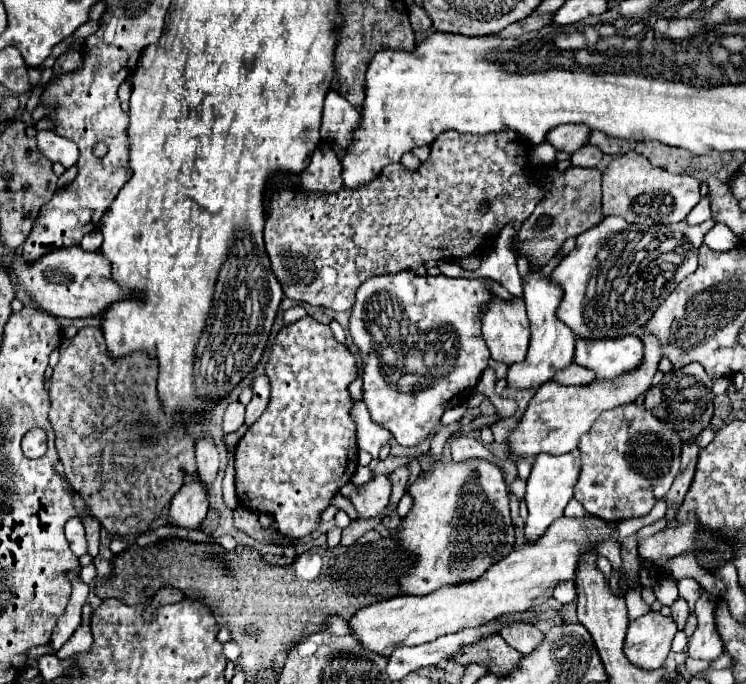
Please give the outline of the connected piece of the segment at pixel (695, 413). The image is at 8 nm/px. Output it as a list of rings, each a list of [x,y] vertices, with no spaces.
[[[698,362],[688,364],[686,368],[670,370],[668,374],[664,374],[664,378],[658,386],[652,386],[646,392],[644,408],[650,410],[658,420],[662,420],[664,424],[670,424],[670,426],[676,416],[676,432],[682,442],[688,442],[688,440],[696,438],[704,428],[712,426],[712,418],[714,418],[712,380]]]

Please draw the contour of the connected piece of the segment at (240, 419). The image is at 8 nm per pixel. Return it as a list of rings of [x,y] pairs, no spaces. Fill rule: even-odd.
[[[232,402],[224,414],[224,422],[222,422],[222,428],[224,432],[234,432],[238,430],[242,424],[244,424],[244,410],[246,406],[242,402]]]

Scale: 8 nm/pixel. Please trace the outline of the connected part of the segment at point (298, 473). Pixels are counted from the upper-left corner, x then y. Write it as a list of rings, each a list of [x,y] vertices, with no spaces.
[[[304,316],[302,320],[284,326],[276,336],[272,354],[266,362],[266,376],[272,386],[268,408],[238,442],[236,496],[240,506],[258,514],[270,514],[284,536],[302,538],[318,528],[322,510],[352,478],[358,466],[356,426],[350,418],[352,398],[348,394],[348,384],[358,376],[358,368],[354,356],[332,336],[328,326]]]

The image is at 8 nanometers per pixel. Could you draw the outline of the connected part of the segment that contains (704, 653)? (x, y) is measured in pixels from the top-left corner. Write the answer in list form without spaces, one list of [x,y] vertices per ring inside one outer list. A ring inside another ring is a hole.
[[[704,592],[694,606],[694,616],[698,620],[694,634],[688,642],[688,656],[700,660],[716,660],[722,654],[722,640],[714,628],[714,608],[716,596]]]

